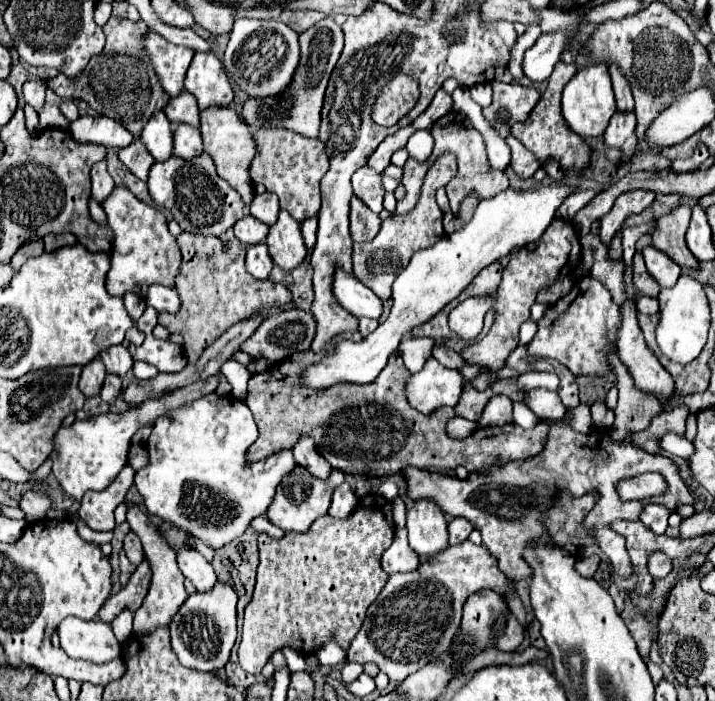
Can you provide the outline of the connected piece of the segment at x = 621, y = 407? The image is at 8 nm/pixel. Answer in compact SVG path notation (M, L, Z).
M611 351L607 355L607 361L617 377L619 389L619 401L613 409L615 423L611 425L609 434L613 441L623 441L628 433L643 431L651 423L651 419L661 411L661 403L653 395L637 391L629 369L617 357L617 351Z

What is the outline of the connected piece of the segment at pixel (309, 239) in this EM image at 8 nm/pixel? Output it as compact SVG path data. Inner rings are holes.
M317 219L303 221L301 229L303 229L303 239L305 239L307 249L313 249L313 245L315 245L315 233L317 233Z

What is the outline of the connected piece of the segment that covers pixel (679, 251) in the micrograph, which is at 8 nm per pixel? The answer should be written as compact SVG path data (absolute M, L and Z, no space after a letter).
M679 205L673 213L659 217L657 231L651 235L653 245L667 253L677 265L689 267L689 269L699 269L697 259L691 255L691 251L685 245L685 231L689 227L691 219L691 207L689 205Z

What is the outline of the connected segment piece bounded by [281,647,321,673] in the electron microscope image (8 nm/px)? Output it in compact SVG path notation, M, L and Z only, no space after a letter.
M284 647L281 651L285 656L286 664L291 672L307 671L308 673L313 673L313 671L319 671L321 669L321 663L319 661L307 664L305 658L292 648Z

